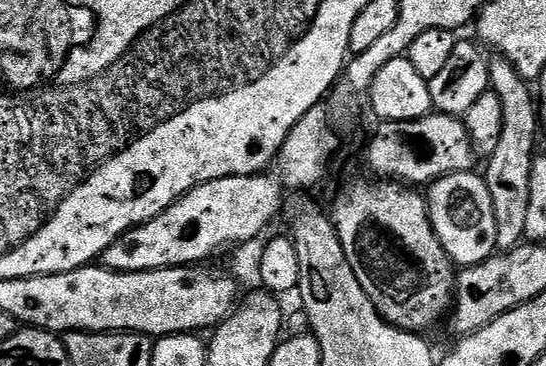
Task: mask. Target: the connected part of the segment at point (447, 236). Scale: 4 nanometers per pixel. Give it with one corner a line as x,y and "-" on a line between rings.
475,172
446,174
430,183
425,197
427,211
431,213
431,226
456,267
476,266
496,253
497,222
493,216
493,198
480,175
478,178

